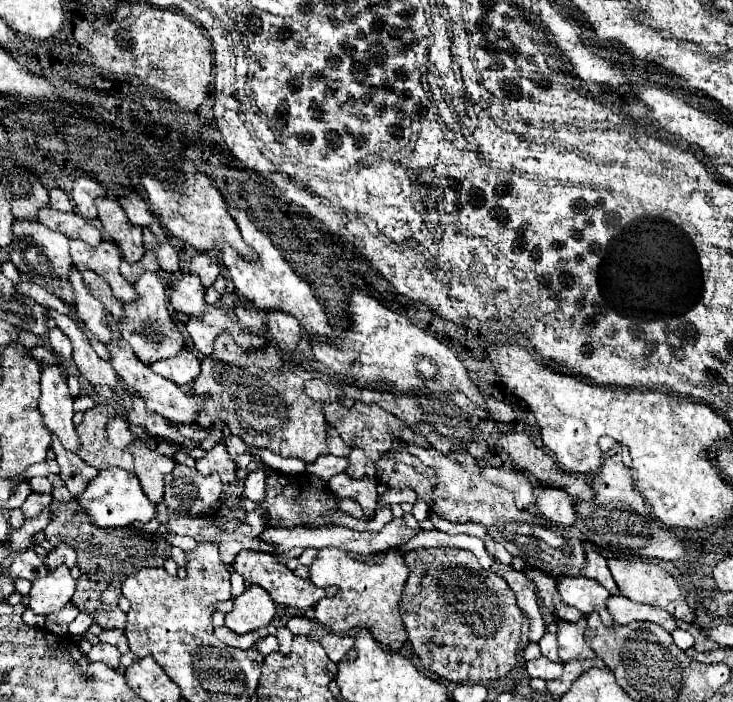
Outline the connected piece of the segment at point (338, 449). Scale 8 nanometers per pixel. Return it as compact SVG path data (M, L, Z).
M329 436L327 446L329 446L329 452L335 454L335 456L347 456L351 452L351 448L339 436Z

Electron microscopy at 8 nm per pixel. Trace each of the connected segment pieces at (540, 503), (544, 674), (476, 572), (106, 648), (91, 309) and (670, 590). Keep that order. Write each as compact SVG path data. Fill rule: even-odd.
M537 486L535 488L535 508L551 522L571 526L575 522L575 500L561 488Z
M545 656L527 662L525 668L531 678L543 678L543 680L553 680L553 678L561 676L561 672L563 672L561 662L549 662Z
M417 548L417 552L405 554L405 564L409 568L409 578L399 600L399 612L409 642L423 666L453 684L503 678L517 662L517 646L523 626L523 612L517 608L509 584L495 572L481 568L471 552L457 548Z
M99 642L99 644L95 644L95 646L91 648L91 652L87 654L87 658L89 658L89 660L101 660L101 662L109 664L111 668L117 668L121 654L119 654L119 650L117 650L115 646Z
M71 270L69 272L69 282L73 288L73 306L77 310L77 316L85 322L85 326L95 332L103 342L109 340L109 330L107 330L107 316L105 316L105 308L103 304L93 298L89 294L89 290L85 288L83 280L81 280L81 272L79 270Z
M611 558L607 560L607 566L623 596L635 602L667 608L667 612L677 618L677 582L659 564Z

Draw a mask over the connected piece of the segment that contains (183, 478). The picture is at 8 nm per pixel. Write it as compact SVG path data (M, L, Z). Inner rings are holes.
M175 464L173 472L165 476L165 504L171 510L177 512L189 512L189 514L209 514L213 504L219 500L223 492L223 482L217 476L201 476L195 468Z

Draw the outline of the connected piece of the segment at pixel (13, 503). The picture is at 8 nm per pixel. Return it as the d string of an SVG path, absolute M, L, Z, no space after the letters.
M22 482L21 484L17 485L7 501L7 508L8 509L14 509L14 508L20 508L23 505L23 502L25 502L27 496L32 492L29 482Z

